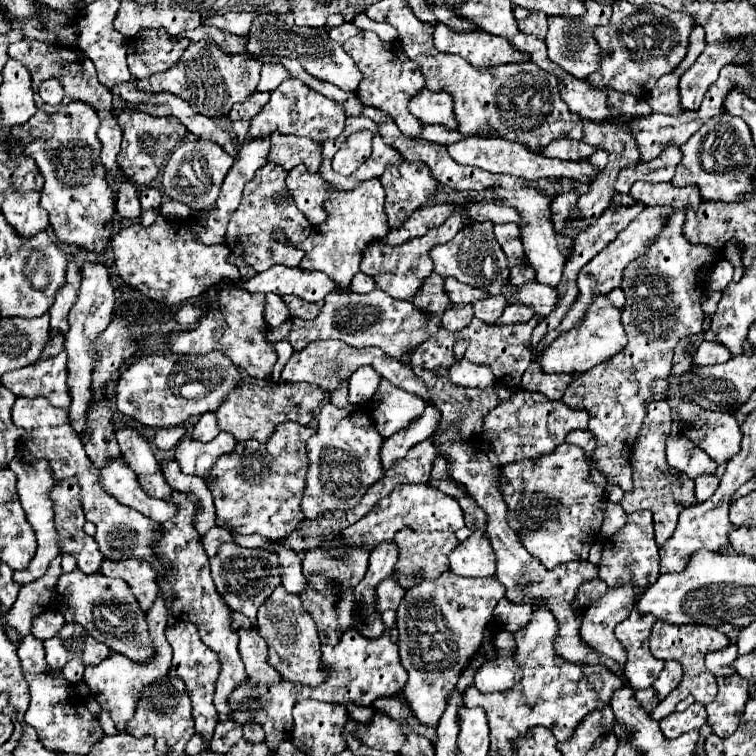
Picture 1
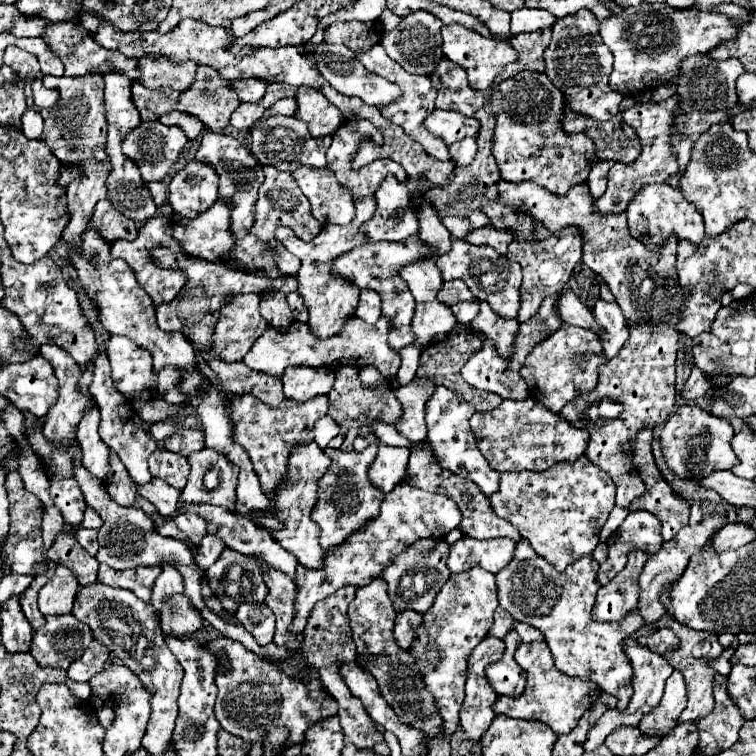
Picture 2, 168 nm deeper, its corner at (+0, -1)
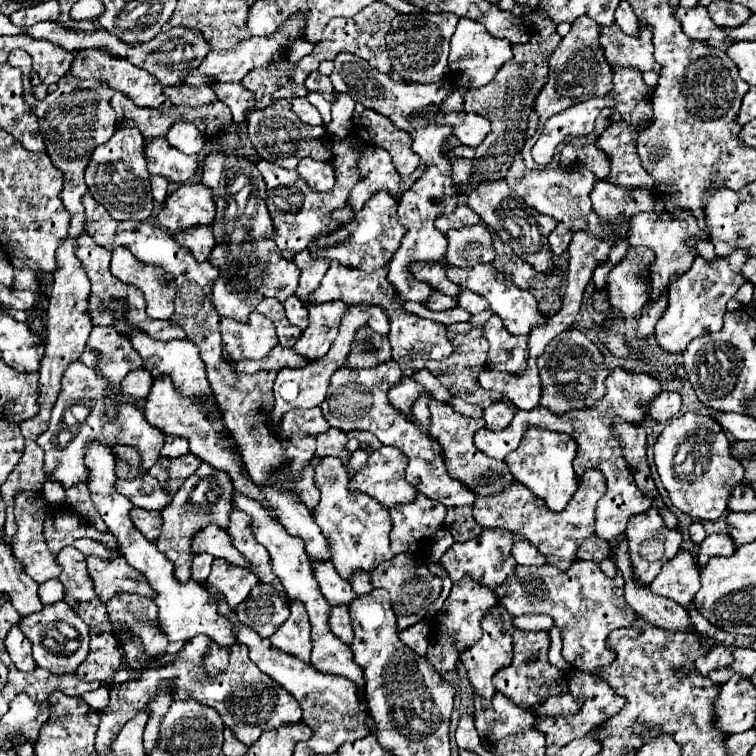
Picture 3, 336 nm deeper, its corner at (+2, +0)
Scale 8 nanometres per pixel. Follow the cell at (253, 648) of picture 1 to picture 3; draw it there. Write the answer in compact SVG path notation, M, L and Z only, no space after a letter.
M261 582L235 608L235 614L241 624L251 626L259 636L269 638L289 618L289 600L283 602L283 596L279 596L271 584Z

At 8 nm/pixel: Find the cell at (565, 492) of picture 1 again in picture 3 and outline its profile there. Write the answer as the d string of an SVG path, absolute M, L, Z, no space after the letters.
M587 470L567 508L561 514L555 514L547 508L547 504L541 498L537 498L531 490L527 490L527 486L523 486L521 482L515 482L497 496L477 498L473 506L473 518L483 528L503 528L523 536L541 554L547 556L551 566L567 570L575 562L577 548L595 532L595 520L597 520L595 508L603 492L605 492L603 474L599 470Z

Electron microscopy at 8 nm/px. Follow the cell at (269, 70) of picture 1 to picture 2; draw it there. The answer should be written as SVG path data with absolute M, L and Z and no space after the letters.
M237 79L231 83L231 87L237 91L241 101L255 103L255 101L263 99L269 83L261 83L261 79Z

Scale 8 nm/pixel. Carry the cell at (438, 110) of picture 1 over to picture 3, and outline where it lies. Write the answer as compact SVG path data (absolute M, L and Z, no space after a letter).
M453 112L439 118L439 122L453 126L453 132L459 138L459 142L471 148L477 148L485 140L485 136L491 132L491 122L479 114Z

